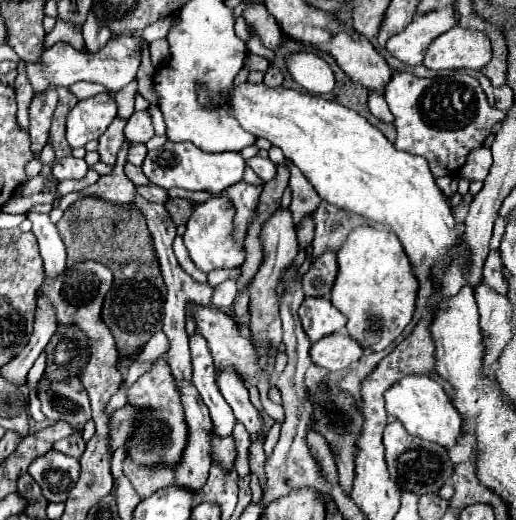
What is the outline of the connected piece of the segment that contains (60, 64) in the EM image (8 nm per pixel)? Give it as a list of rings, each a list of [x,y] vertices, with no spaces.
[[[122,36],[122,38],[110,38],[110,42],[102,50],[98,50],[98,54],[82,54],[66,42],[56,42],[52,48],[46,50],[46,54],[42,54],[37,63],[26,62],[24,70],[34,88],[34,94],[40,94],[42,90],[46,90],[46,86],[60,88],[80,80],[102,84],[108,92],[116,94],[136,78],[138,66],[140,66],[138,38]]]

